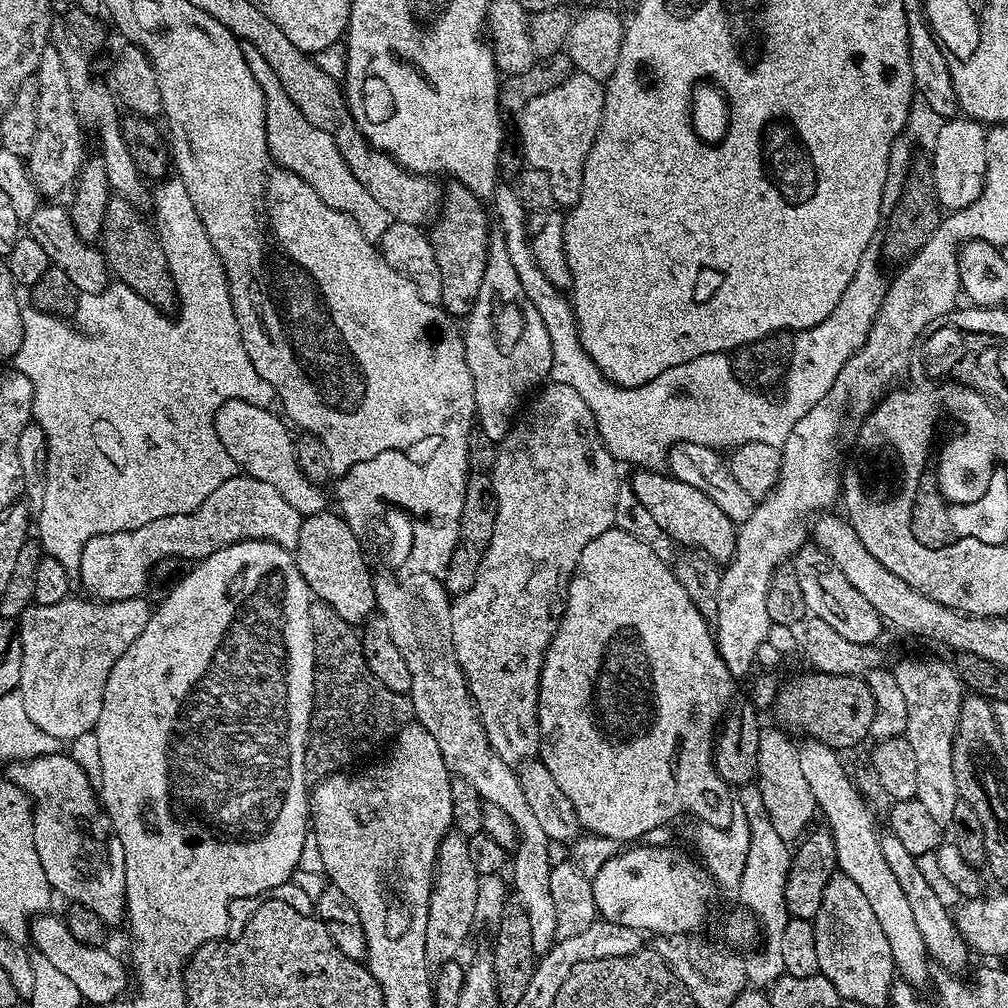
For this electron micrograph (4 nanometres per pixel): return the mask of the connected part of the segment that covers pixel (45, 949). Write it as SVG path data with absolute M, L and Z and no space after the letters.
M41 914L29 923L29 937L36 944L39 955L47 958L52 966L57 967L74 983L85 1003L110 1006L114 1001L121 999L125 995L127 984L130 984L127 965L124 966L116 955L106 950L107 947L88 947L85 943L79 942L63 919L59 915L52 915Z

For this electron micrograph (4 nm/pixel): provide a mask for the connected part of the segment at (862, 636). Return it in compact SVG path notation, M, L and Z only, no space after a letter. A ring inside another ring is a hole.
M812 542L805 543L797 550L790 567L798 574L798 582L802 589L802 598L806 598L806 606L811 615L822 618L836 633L852 643L877 643L884 630L880 615L863 598L862 594L846 579L846 574L838 568L822 549Z

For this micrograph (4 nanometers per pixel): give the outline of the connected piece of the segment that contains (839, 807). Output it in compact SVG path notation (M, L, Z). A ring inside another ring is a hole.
M806 744L805 748L799 749L802 775L810 786L810 794L814 794L819 815L824 815L823 823L834 838L837 869L846 878L851 878L858 890L862 890L866 902L870 902L870 910L874 910L874 918L878 918L878 926L882 926L882 934L886 934L886 942L890 942L892 963L899 979L911 988L923 989L923 984L928 980L930 957L913 917L912 907L882 854L881 835L876 832L872 822L873 813L860 796L849 769L844 769L844 764L840 761L841 753L828 744Z

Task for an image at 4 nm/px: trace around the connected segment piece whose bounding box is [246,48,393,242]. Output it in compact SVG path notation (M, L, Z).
M248 48L246 52L248 65L254 74L254 78L260 83L260 89L264 91L264 99L268 113L266 114L266 134L268 135L268 149L270 154L276 159L277 164L281 164L286 170L298 174L334 210L342 210L366 234L366 238L373 242L378 242L384 232L393 224L392 216L385 210L377 200L370 198L370 194L350 174L334 138L326 130L315 128L313 124L292 105L292 100L284 93L284 88L278 82L278 78L270 70L270 66L258 54L258 50Z

